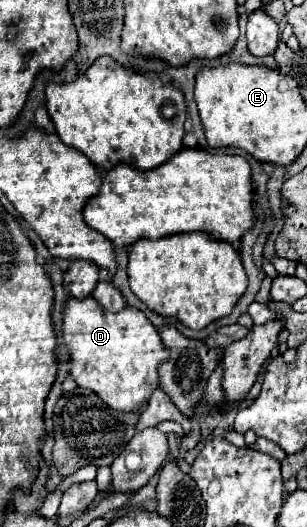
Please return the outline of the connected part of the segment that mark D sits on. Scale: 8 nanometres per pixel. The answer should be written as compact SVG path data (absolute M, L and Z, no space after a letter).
M70 297L62 307L62 339L68 349L68 373L78 387L94 391L116 411L142 411L144 401L158 387L156 367L168 359L158 329L136 307L118 313L104 311L94 297Z

